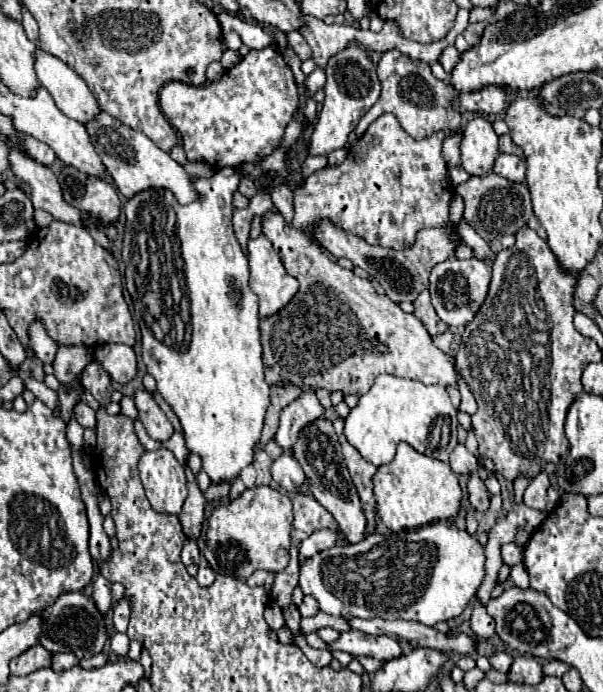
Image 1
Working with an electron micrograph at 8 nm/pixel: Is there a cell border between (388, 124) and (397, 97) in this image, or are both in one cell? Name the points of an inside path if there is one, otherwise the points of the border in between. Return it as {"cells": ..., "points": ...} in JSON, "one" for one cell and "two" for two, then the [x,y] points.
{"cells":"two","points":[[363,135],[367,131],[369,124],[377,120],[381,114],[393,113],[399,119],[405,132],[408,132],[413,138]]}

